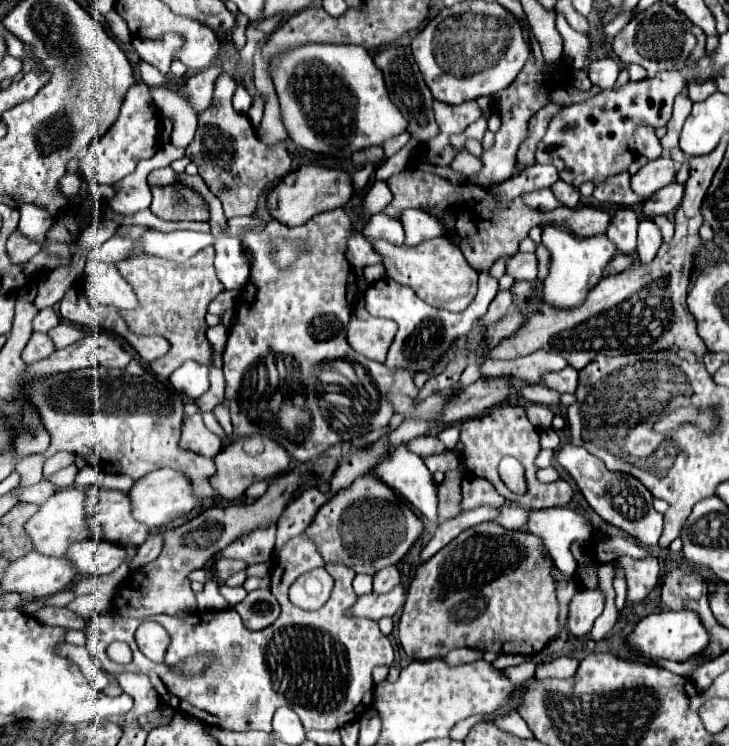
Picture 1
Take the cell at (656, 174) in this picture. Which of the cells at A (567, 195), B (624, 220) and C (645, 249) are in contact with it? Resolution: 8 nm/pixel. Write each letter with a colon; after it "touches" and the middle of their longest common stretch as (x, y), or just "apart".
A: apart
B: apart
C: apart

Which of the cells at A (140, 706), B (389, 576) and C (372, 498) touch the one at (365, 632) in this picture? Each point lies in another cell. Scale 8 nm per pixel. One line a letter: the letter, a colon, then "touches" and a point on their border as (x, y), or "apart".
A: touches (145, 678)
B: apart
C: touches (322, 556)

